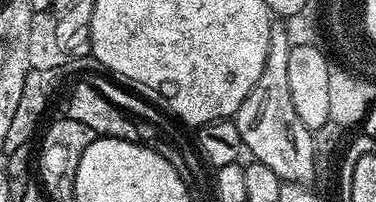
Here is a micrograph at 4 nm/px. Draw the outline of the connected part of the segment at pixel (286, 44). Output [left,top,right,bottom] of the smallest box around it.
[234,25,315,184]

